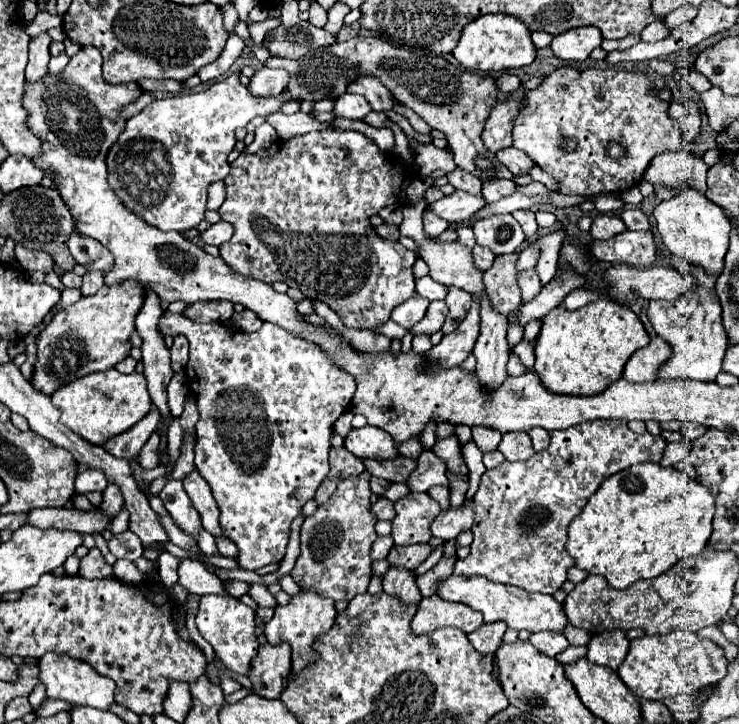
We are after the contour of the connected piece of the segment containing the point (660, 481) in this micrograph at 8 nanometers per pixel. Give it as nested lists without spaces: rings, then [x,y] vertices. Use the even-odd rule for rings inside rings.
[[[638,463],[628,471],[620,471],[604,479],[598,491],[588,499],[582,513],[568,525],[566,551],[576,559],[580,569],[606,577],[608,585],[614,589],[626,589],[634,581],[662,575],[678,559],[698,557],[712,533],[712,517],[714,497],[698,481],[688,479],[672,467],[664,469],[658,463]]]

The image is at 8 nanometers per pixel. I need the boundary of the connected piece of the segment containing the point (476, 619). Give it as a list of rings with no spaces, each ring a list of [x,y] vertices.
[[[438,595],[422,599],[418,605],[418,613],[412,619],[412,631],[416,635],[426,635],[440,627],[456,627],[464,633],[472,633],[480,625],[482,613],[462,603],[444,601]]]

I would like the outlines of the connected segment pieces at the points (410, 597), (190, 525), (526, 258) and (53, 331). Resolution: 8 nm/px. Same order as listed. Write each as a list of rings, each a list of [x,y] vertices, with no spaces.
[[[390,567],[384,573],[382,587],[388,595],[394,595],[394,597],[402,599],[404,603],[418,603],[420,601],[420,591],[416,587],[416,579],[410,569]]]
[[[170,479],[164,485],[164,489],[160,491],[160,499],[162,499],[164,507],[168,509],[168,513],[172,515],[172,519],[178,523],[178,527],[184,529],[186,533],[192,533],[194,537],[198,537],[202,523],[200,523],[196,509],[192,507],[184,487],[182,487],[182,481]]]
[[[528,247],[520,253],[520,259],[516,263],[518,271],[524,271],[524,269],[530,269],[530,267],[536,267],[538,263],[538,257],[540,257],[540,249],[538,247]]]
[[[124,281],[118,285],[104,285],[96,295],[90,297],[82,297],[78,303],[58,311],[54,315],[54,319],[50,321],[50,325],[40,333],[38,337],[38,363],[34,369],[34,379],[32,385],[34,389],[52,395],[58,387],[80,379],[88,373],[94,371],[104,371],[114,367],[116,363],[120,363],[122,359],[126,359],[130,355],[132,343],[130,343],[130,335],[134,333],[134,319],[138,315],[138,309],[142,307],[146,295],[146,285],[142,285],[140,281]]]

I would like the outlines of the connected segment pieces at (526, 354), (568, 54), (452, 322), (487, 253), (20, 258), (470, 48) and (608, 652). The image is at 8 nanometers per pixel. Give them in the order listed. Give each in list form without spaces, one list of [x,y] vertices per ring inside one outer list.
[[[522,339],[518,345],[512,347],[512,353],[522,361],[522,365],[526,369],[532,369],[534,367],[534,345],[536,345],[536,341]]]
[[[578,27],[556,35],[550,43],[550,49],[558,59],[584,61],[596,47],[600,47],[600,43],[602,35],[596,27]]]
[[[450,287],[450,289],[448,289],[448,297],[446,297],[446,305],[448,305],[450,313],[448,313],[446,321],[444,321],[442,331],[444,331],[444,333],[452,333],[452,331],[460,325],[462,317],[466,317],[466,313],[470,311],[472,297],[470,297],[470,293],[466,293],[466,291],[462,291],[462,289]]]
[[[476,245],[476,247],[472,249],[472,257],[474,257],[476,267],[482,269],[482,271],[486,271],[486,269],[490,269],[490,265],[492,265],[492,261],[494,261],[496,255],[494,255],[490,249],[486,249],[486,247],[482,247],[482,245]]]
[[[18,243],[14,247],[14,255],[16,255],[16,261],[24,269],[28,269],[28,271],[50,273],[52,267],[54,267],[54,261],[52,261],[52,257],[48,253],[44,253],[44,251],[30,251],[30,249],[26,249],[26,247],[18,245]]]
[[[482,15],[468,23],[462,31],[462,37],[452,51],[458,63],[472,71],[500,71],[500,69],[514,69],[526,67],[536,57],[536,47],[530,41],[528,27],[512,17],[512,15]]]
[[[620,629],[594,635],[588,645],[588,659],[596,659],[598,665],[610,667],[612,671],[618,669],[626,653],[628,653],[628,639],[626,633]]]

